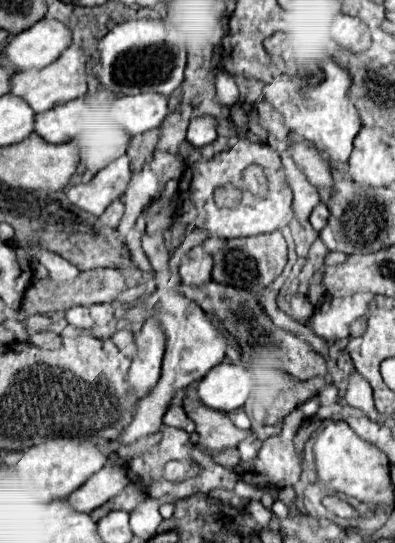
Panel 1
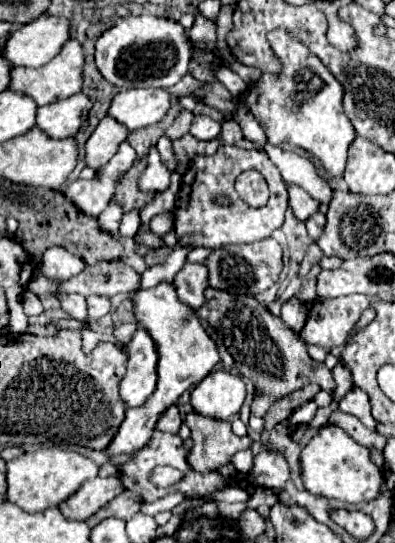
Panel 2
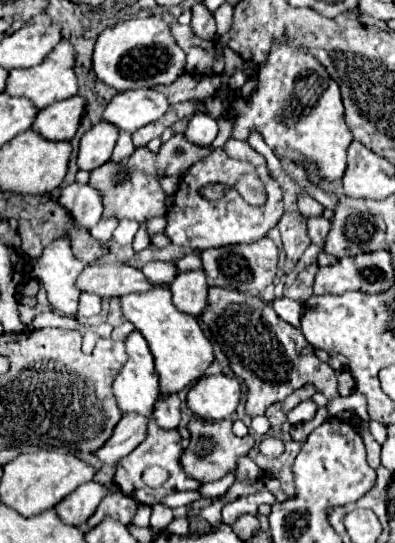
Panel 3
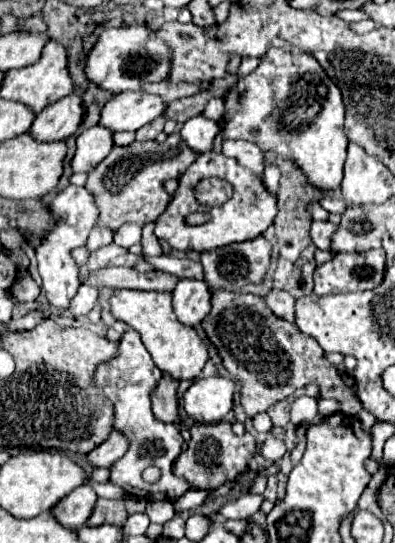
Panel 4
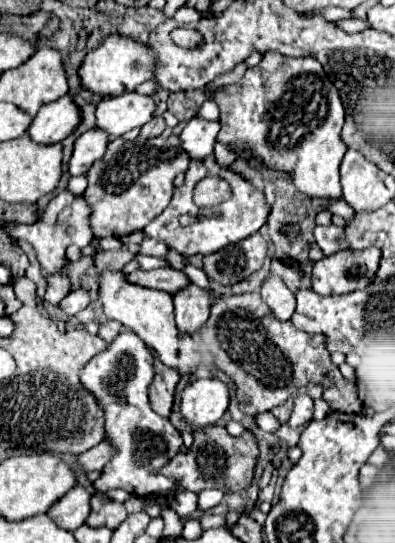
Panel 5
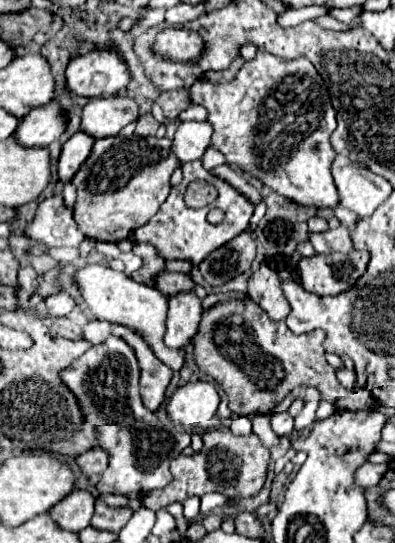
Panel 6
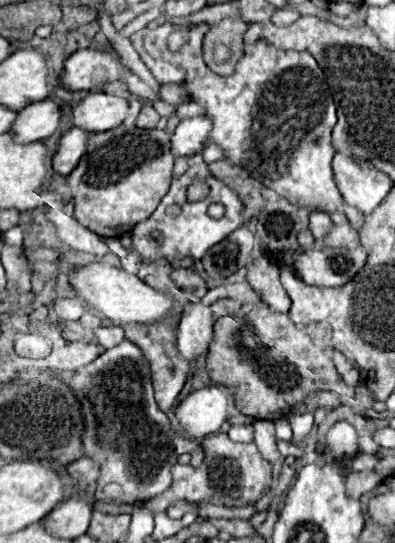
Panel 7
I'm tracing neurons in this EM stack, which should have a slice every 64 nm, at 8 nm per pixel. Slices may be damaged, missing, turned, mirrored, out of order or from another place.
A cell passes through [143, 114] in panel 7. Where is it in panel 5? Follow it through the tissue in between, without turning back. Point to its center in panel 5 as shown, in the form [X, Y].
[155, 128]

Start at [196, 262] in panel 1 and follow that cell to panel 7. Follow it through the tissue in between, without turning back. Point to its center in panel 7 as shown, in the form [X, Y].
[193, 334]

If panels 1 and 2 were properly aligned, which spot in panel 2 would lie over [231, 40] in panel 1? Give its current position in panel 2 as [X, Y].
[235, 33]

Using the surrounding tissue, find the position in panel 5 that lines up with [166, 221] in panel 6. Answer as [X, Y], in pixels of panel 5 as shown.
[174, 220]

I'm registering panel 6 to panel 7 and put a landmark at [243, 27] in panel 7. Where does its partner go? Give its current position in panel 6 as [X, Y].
[241, 33]

